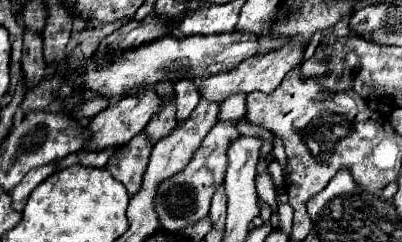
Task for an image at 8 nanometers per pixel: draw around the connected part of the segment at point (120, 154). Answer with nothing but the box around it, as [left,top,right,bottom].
[106,132,150,196]

